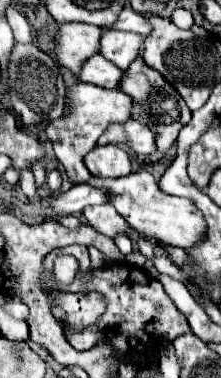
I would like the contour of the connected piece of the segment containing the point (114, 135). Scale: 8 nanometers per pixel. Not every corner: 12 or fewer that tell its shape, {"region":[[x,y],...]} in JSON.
{"region":[[111,124],[99,144],[127,146],[123,124]]}

